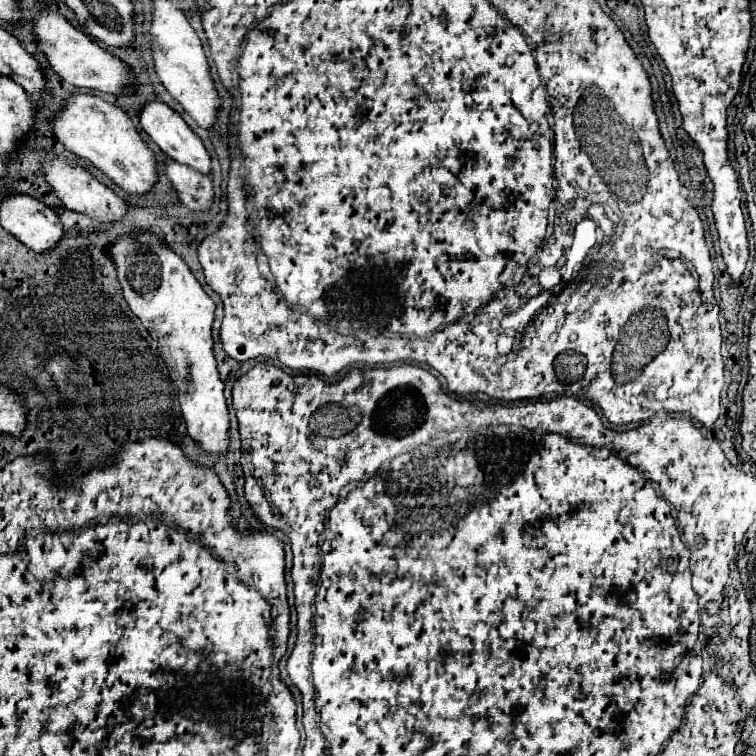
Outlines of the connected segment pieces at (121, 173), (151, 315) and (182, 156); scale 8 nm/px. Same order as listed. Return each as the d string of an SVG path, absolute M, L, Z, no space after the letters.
M72 95L60 117L54 119L54 133L68 151L86 159L92 167L102 171L116 187L124 189L132 197L146 195L158 181L156 155L140 137L132 119L116 105L94 95Z
M154 233L122 237L112 245L110 255L118 267L116 271L124 299L158 343L158 351L170 371L170 379L178 385L188 435L206 453L226 453L230 443L230 415L224 399L224 383L218 375L212 351L214 301L206 295L182 257L168 249Z
M152 101L152 103L146 103L142 107L142 113L140 113L140 123L142 123L142 129L152 137L152 141L172 159L172 161L178 161L182 165L188 165L192 169L196 169L198 173L202 175L210 175L212 173L212 163L210 163L210 153L208 149L204 147L202 139L186 125L186 121L174 111L170 109L166 103L162 101Z

